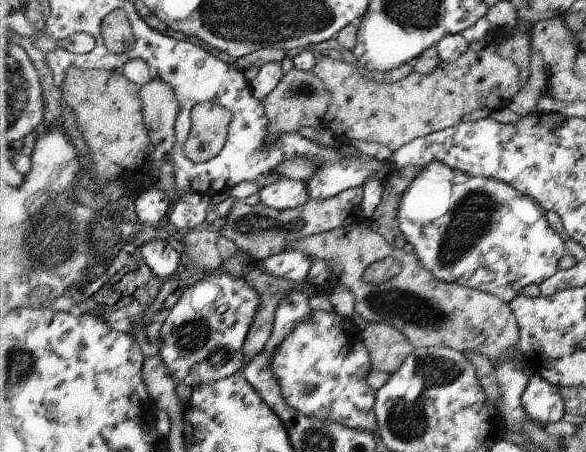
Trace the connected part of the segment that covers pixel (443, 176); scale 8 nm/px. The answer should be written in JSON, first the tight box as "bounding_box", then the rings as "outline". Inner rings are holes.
{"bounding_box":[397,161,568,305],"outline":[[[434,161],[423,170],[403,194],[397,217],[399,230],[414,246],[420,266],[445,283],[456,283],[484,291],[510,305],[528,285],[539,285],[558,272],[558,261],[568,253],[566,241],[547,221],[543,207],[508,183],[476,177]]]}

